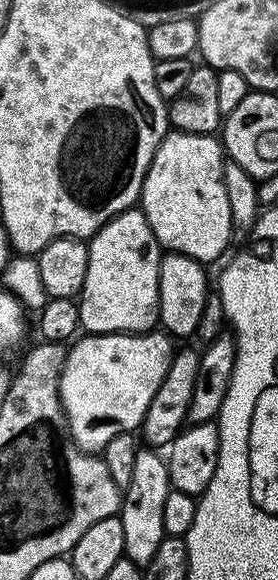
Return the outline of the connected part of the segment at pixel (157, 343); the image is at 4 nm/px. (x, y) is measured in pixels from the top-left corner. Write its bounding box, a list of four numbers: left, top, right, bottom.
[59,332,173,452]

